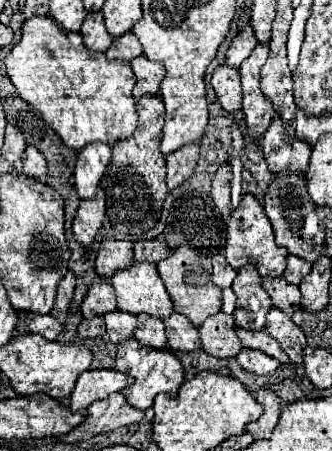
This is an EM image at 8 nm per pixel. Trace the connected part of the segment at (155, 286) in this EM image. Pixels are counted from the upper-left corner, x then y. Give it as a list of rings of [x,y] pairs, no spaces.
[[[150,263],[116,271],[112,277],[112,287],[116,291],[118,309],[130,315],[146,313],[158,319],[168,319],[174,311],[172,299],[158,277],[156,267]]]

